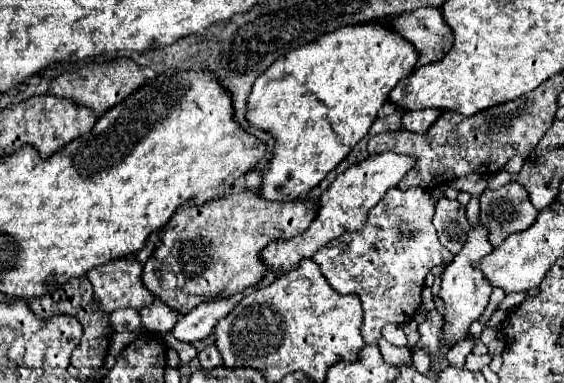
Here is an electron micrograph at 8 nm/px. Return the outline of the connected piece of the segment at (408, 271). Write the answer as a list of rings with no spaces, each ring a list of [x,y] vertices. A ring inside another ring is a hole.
[[[390,188],[372,208],[362,232],[350,232],[350,236],[334,240],[334,244],[320,248],[312,258],[338,294],[356,294],[360,298],[364,308],[360,332],[366,344],[380,340],[382,326],[410,322],[420,306],[426,274],[434,266],[450,264],[454,258],[442,248],[434,232],[434,206],[436,202],[424,188],[410,188],[406,192]]]

